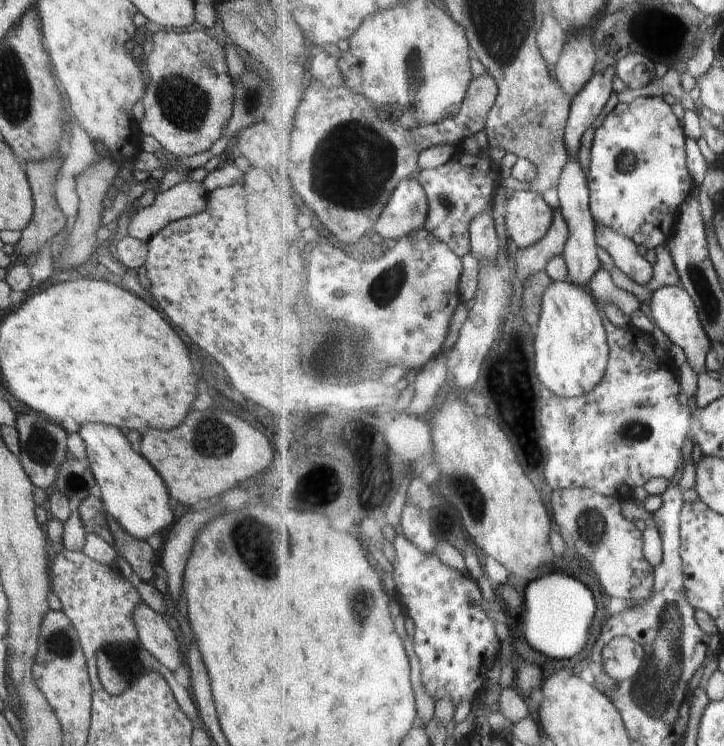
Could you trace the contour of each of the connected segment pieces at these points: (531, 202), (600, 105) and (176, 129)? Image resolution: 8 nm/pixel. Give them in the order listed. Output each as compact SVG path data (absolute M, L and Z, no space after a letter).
M532 190L514 192L507 200L505 209L508 238L511 238L520 250L538 244L546 237L556 218L556 210L548 204L547 198L544 198L542 193Z
M607 68L603 73L595 74L584 91L573 100L573 108L567 128L566 142L571 158L578 156L584 144L584 134L594 126L594 122L606 110L614 94L614 78L617 68Z
M204 30L156 32L152 48L146 58L150 82L142 100L145 116L138 122L140 134L152 136L180 160L208 151L221 138L232 113L234 88L224 48Z

